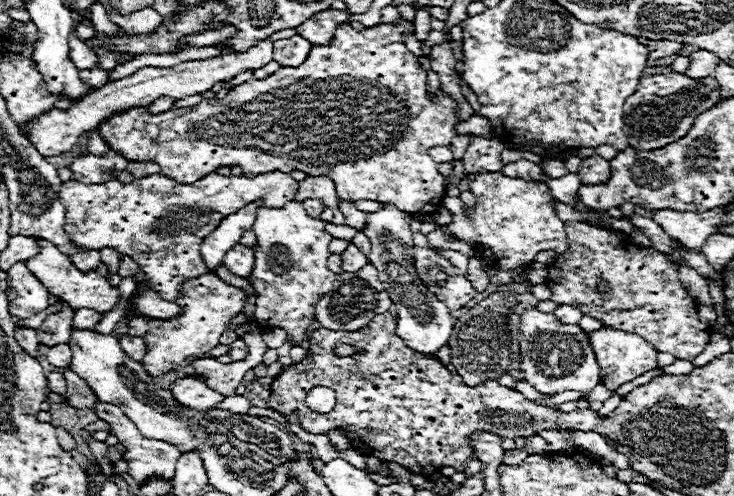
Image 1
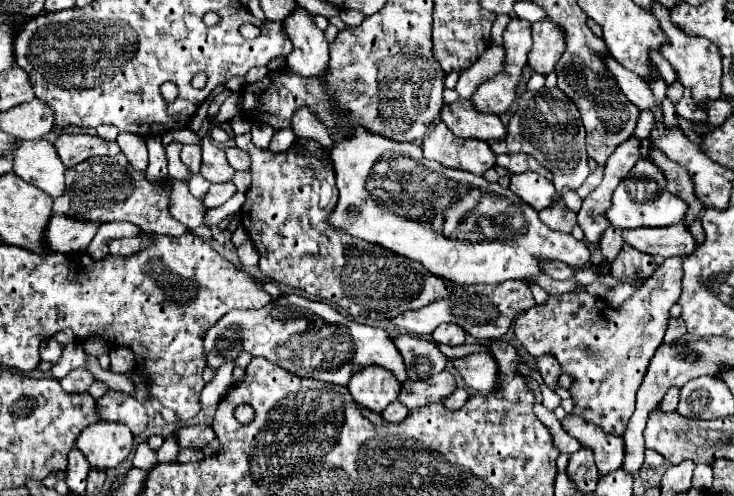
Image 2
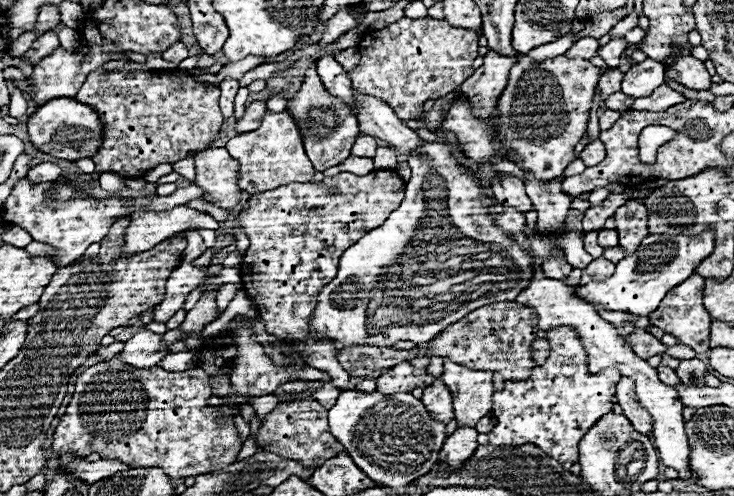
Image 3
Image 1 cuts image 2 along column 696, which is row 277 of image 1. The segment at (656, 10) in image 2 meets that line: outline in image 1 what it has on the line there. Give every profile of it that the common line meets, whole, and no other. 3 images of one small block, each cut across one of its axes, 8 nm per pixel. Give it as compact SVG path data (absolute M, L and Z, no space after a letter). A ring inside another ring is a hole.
M46 240L40 242L40 254L36 254L34 258L28 260L28 270L32 270L32 274L36 274L36 278L48 288L48 292L52 292L54 296L66 300L76 310L78 308L92 308L100 314L106 314L106 312L114 310L116 304L120 302L120 292L118 292L116 286L112 286L104 276L98 276L94 270L80 272L68 260L68 256L58 252L58 248L48 244Z

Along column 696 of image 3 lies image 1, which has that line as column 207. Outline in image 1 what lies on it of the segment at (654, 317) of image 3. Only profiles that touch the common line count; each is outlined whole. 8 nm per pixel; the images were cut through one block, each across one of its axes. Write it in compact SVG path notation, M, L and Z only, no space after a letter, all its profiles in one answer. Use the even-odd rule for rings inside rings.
M208 274L184 284L184 296L180 296L176 302L180 308L184 308L182 316L178 318L150 322L144 318L134 318L128 322L130 336L144 336L144 340L148 340L148 356L144 356L142 364L148 368L148 372L152 372L152 376L162 376L168 370L178 368L186 358L202 356L218 346L218 338L228 328L232 316L244 308L244 292L240 288L228 286L216 274Z

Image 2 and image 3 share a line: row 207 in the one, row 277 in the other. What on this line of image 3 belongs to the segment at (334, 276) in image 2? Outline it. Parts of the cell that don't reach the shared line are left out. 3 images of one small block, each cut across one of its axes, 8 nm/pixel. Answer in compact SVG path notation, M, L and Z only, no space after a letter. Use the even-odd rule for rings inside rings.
M372 170L366 176L354 176L350 172L340 172L334 178L324 178L318 184L286 184L276 190L260 192L250 196L248 208L244 208L240 226L250 238L250 246L242 258L242 286L246 294L258 306L260 318L268 334L288 340L306 342L312 338L310 316L318 304L318 294L336 276L338 260L346 248L356 244L360 236L384 224L384 220L400 206L404 198L404 182L394 170ZM336 188L336 194L328 190Z

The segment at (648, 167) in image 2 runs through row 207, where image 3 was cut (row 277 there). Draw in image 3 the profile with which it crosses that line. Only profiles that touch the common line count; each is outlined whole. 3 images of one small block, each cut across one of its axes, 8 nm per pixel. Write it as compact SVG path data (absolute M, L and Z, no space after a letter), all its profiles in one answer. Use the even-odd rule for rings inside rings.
M712 232L704 236L664 236L664 234L650 234L644 242L634 250L630 256L624 256L616 264L614 276L602 282L590 282L584 286L576 286L574 294L586 300L592 306L602 306L604 310L618 310L628 312L634 316L648 316L660 304L660 300L668 294L670 288L682 284L688 276L694 274L696 260L704 260L712 252Z

